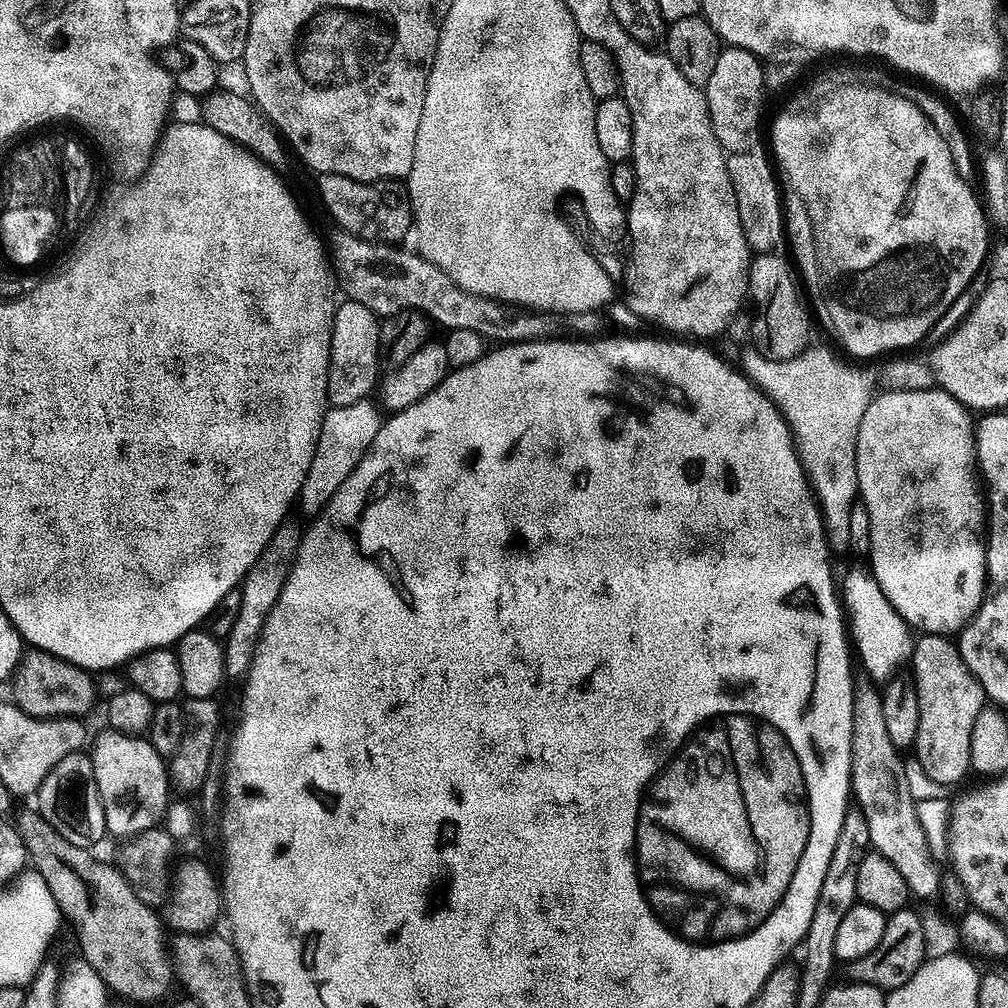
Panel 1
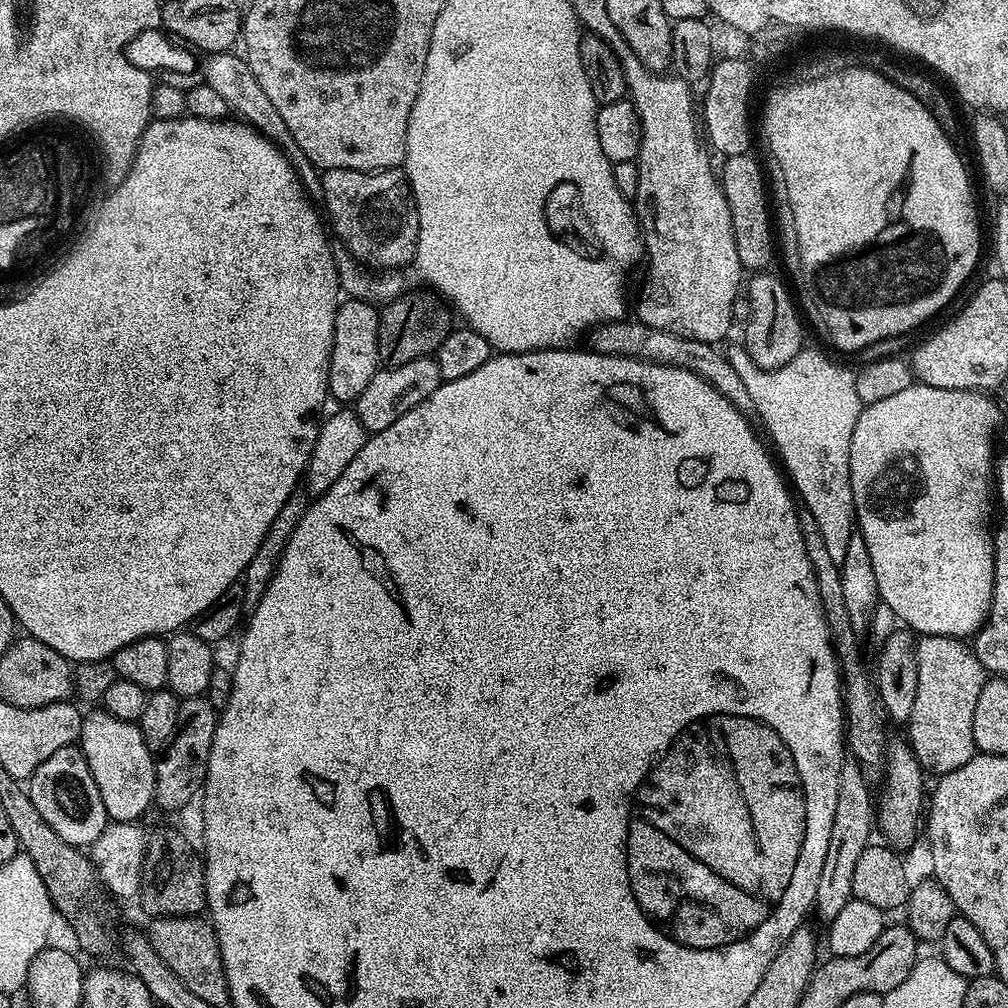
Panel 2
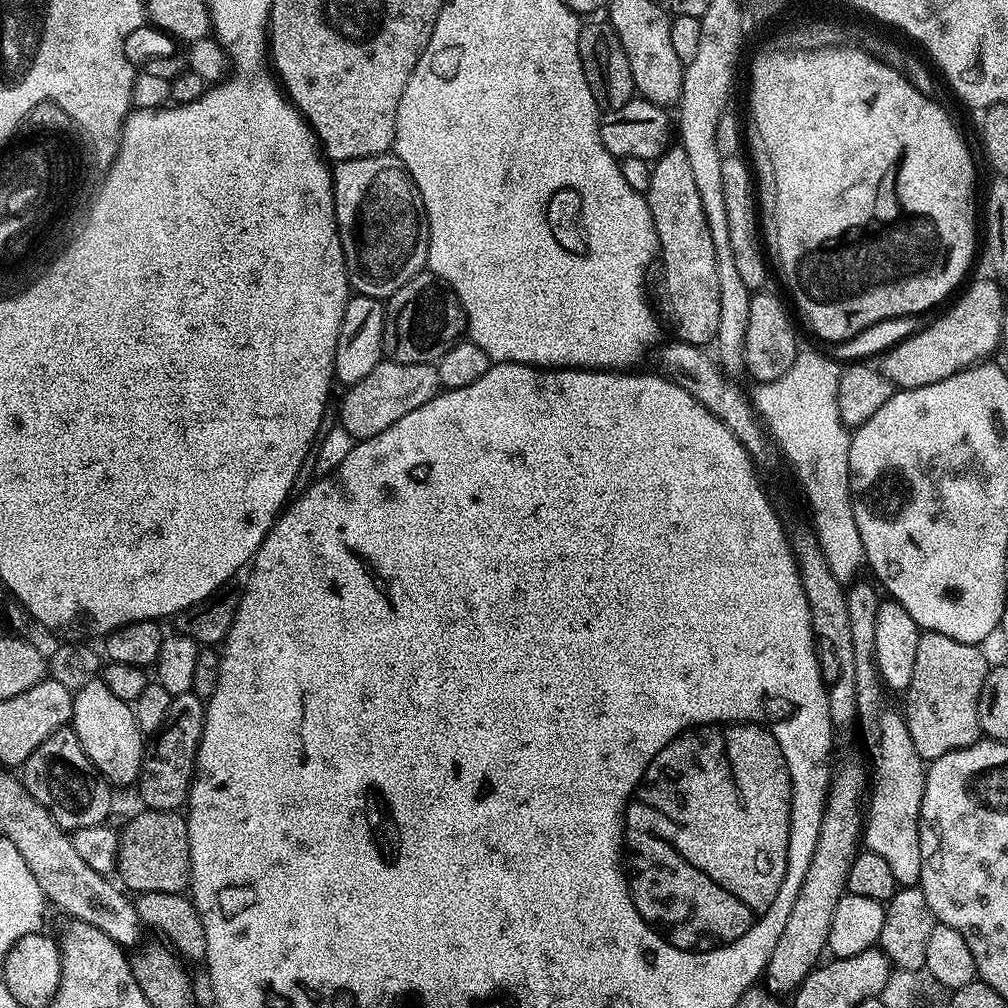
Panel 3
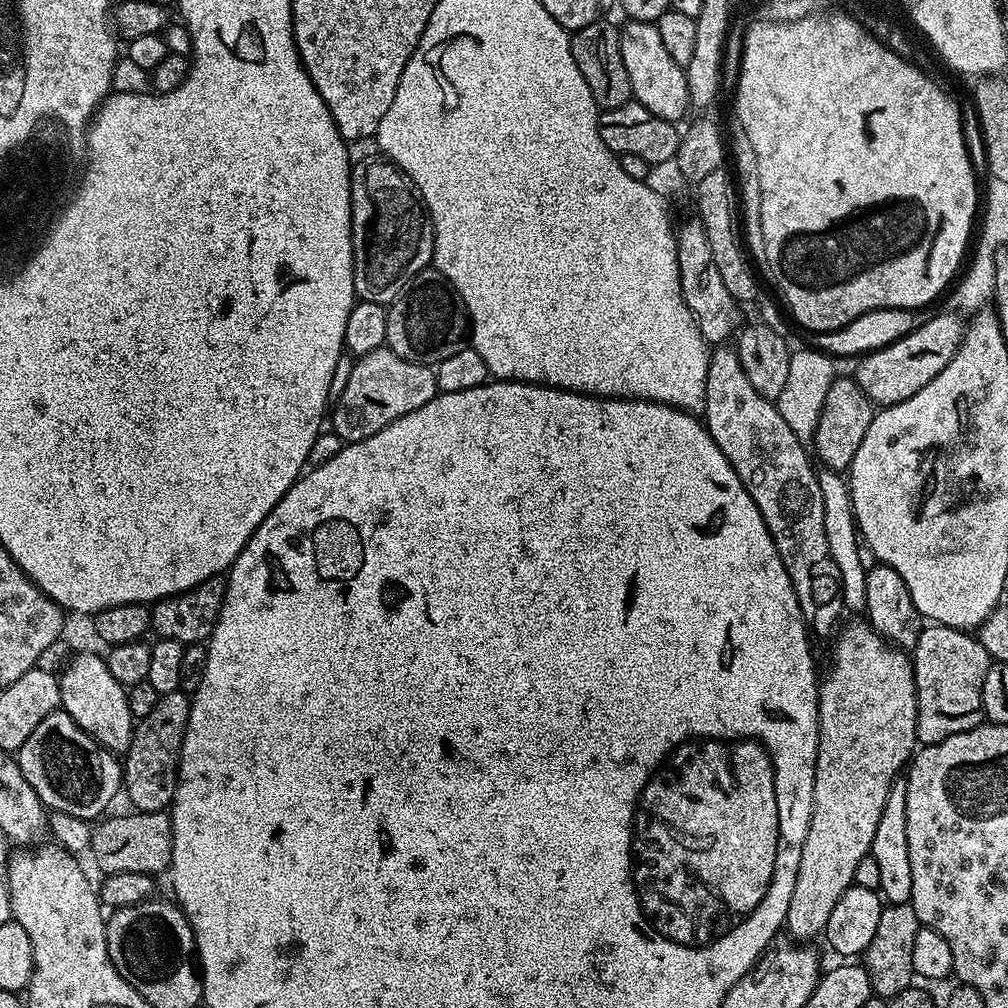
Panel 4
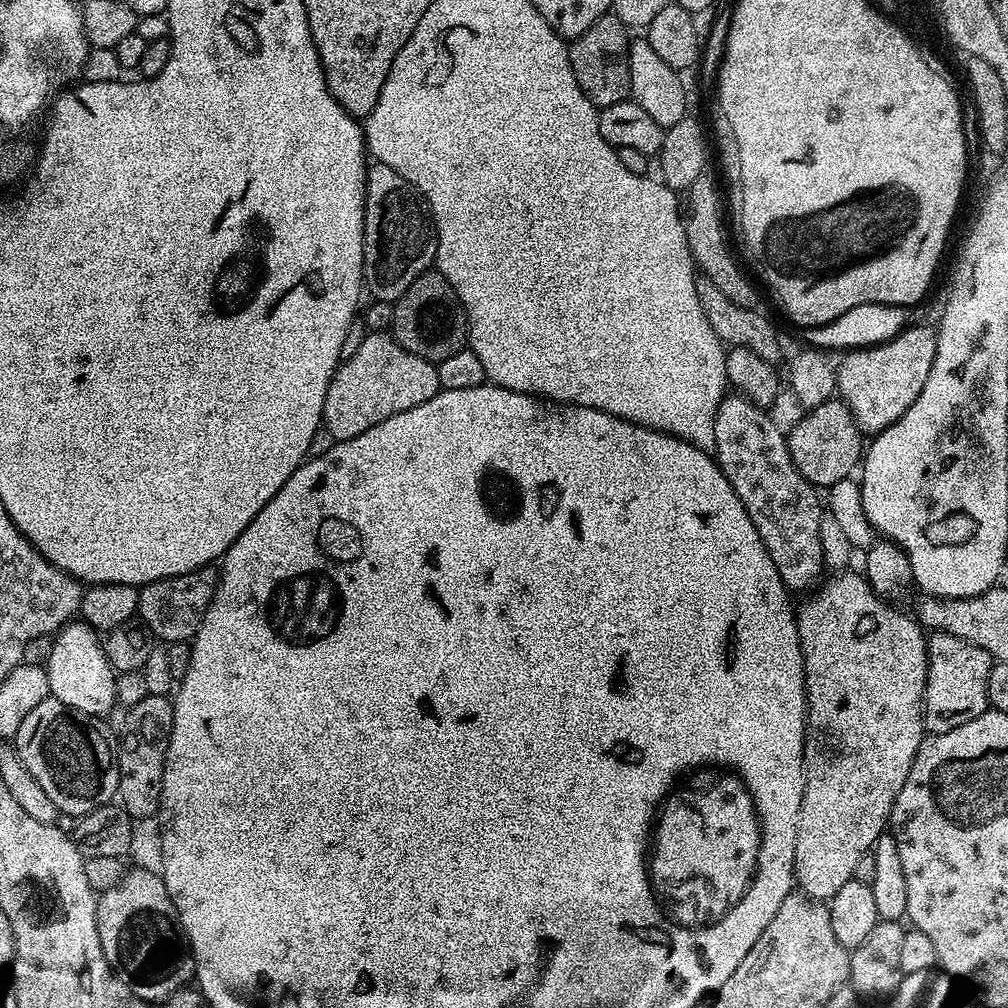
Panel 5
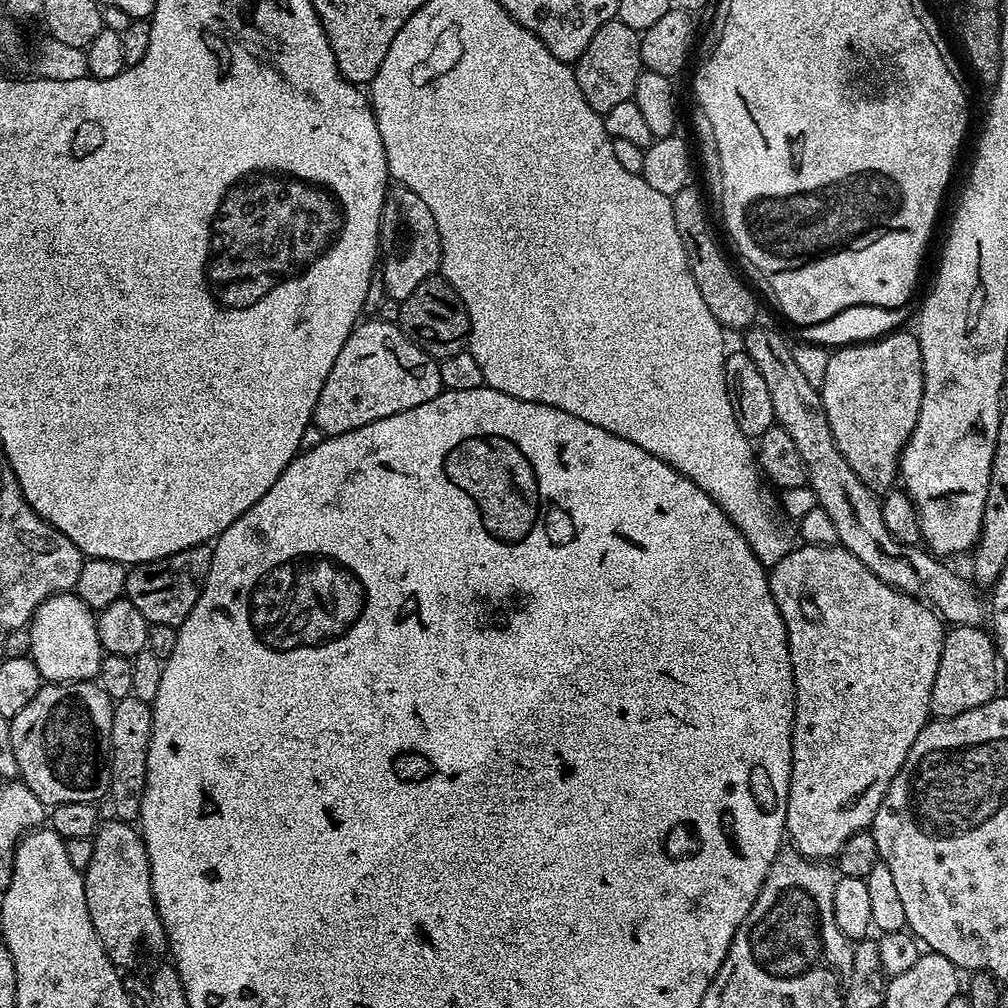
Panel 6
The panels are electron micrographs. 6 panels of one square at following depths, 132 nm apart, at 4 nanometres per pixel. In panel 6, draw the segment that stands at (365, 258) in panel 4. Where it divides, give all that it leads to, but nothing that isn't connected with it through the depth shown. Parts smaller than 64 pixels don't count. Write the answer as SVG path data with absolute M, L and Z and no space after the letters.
M393 187L384 199L380 215L380 250L384 288L393 300L405 300L418 286L440 267L440 239L438 226L434 226L434 214L414 190Z

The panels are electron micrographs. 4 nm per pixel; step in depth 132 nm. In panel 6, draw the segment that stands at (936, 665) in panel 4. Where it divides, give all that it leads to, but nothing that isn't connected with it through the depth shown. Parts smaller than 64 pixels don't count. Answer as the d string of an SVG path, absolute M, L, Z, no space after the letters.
M961 624L949 627L944 634L938 674L934 674L934 690L930 694L931 715L936 718L957 716L990 702L998 692L996 660L998 661L996 644L983 627Z

